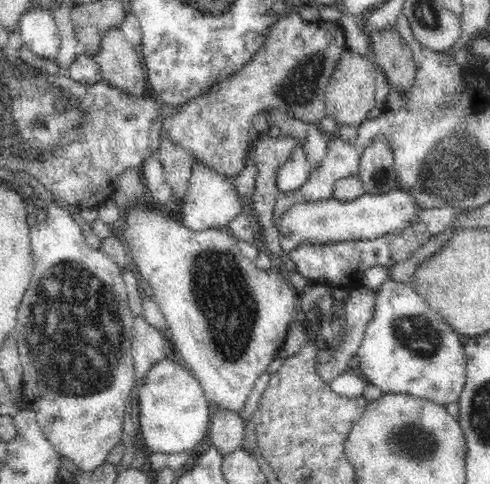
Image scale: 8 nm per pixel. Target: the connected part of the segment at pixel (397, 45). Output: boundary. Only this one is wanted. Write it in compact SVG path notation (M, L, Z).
M386 26L383 30L376 30L369 34L369 38L376 58L376 65L380 67L391 90L408 92L408 88L415 81L416 64L411 48L402 40L401 34L394 26Z

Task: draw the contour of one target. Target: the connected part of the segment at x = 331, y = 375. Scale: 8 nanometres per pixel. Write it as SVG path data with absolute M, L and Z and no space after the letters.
M361 285L351 289L349 298L339 305L343 323L341 344L328 362L316 363L316 373L327 383L350 370L350 359L357 354L366 325L374 314L376 293Z

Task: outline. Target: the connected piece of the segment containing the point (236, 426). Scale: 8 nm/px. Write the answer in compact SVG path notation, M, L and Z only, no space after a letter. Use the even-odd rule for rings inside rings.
M218 409L211 416L210 438L212 445L220 451L222 457L242 448L245 424L232 410Z

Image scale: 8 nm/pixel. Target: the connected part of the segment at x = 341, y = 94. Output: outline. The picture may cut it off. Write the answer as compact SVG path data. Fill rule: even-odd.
M348 48L342 51L338 66L330 78L325 90L325 109L327 116L334 119L337 124L360 126L366 120L368 112L375 109L374 95L377 66L364 54L357 53Z

